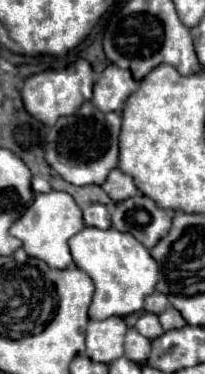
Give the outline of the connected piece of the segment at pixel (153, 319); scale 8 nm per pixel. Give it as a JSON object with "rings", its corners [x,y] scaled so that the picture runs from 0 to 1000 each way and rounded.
{"rings":[[[702,834],[683,850],[673,850],[673,861],[663,861],[663,872],[654,872],[693,898],[712,898],[722,909],[751,909],[751,904],[771,904],[780,893],[800,893],[800,882],[790,882],[790,872],[780,872],[780,861],[771,861],[771,845],[761,840],[732,840],[732,834]]]}

